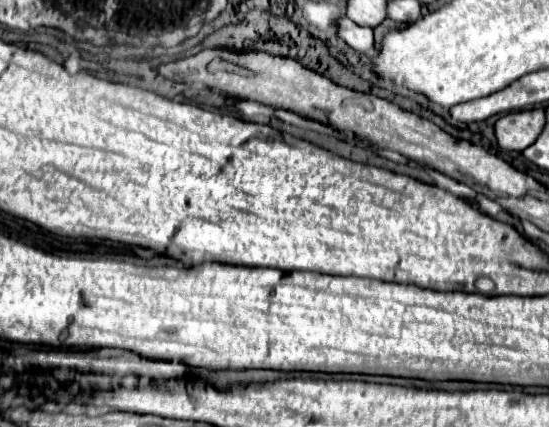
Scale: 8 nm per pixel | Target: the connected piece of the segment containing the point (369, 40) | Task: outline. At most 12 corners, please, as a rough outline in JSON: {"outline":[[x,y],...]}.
{"outline":[[347,17],[339,19],[339,37],[355,51],[373,51],[373,29]]}

